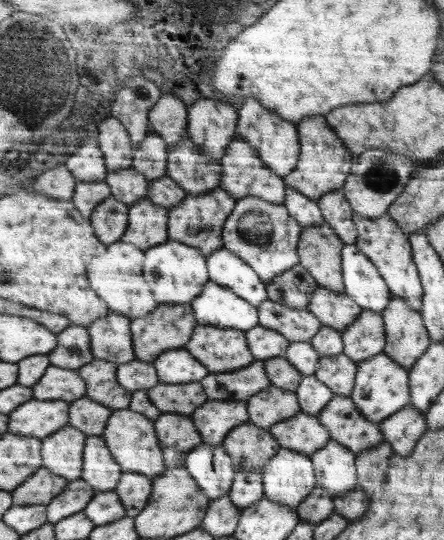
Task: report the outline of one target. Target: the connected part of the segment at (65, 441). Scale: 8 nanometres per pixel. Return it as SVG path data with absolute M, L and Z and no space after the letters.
M70 425L41 440L45 469L68 481L84 477L84 449L88 437Z

